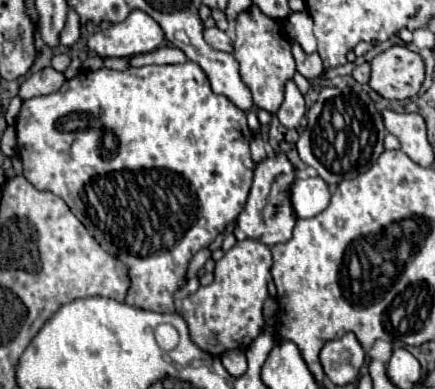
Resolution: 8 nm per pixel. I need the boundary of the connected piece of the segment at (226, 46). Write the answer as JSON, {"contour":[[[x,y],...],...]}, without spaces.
{"contour":[[[207,28],[205,30],[205,42],[213,50],[221,50],[221,52],[231,52],[233,50],[231,38],[223,30],[219,30],[219,28]]]}

